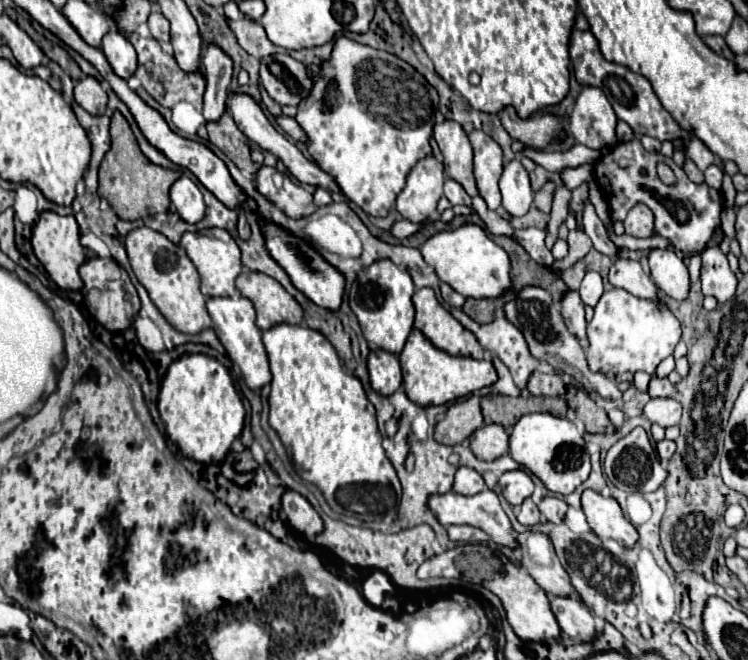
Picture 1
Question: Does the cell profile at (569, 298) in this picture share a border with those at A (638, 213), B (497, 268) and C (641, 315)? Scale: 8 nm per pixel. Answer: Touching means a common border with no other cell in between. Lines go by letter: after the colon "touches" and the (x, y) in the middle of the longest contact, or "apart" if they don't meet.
A: apart
B: apart
C: touches (586, 333)

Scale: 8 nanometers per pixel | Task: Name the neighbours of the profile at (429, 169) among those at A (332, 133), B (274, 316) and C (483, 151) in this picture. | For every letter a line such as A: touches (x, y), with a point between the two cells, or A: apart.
A: touches (404, 180)
B: apart
C: apart

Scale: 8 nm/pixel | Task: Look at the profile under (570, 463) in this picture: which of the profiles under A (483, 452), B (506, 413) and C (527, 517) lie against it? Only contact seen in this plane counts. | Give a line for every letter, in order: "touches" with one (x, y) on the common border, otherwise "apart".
A: touches (508, 441)
B: touches (519, 419)
C: apart

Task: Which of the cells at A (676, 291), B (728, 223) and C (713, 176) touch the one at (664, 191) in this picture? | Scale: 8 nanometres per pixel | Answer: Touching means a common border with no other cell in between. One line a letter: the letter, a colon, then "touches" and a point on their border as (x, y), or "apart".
A: touches (676, 251)
B: touches (720, 216)
C: touches (711, 186)

